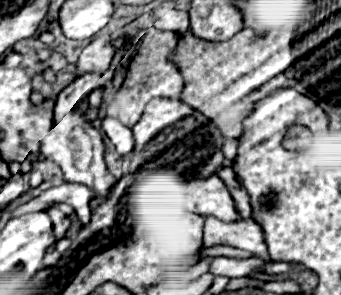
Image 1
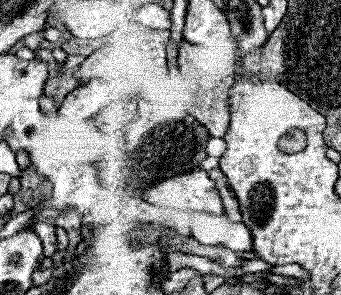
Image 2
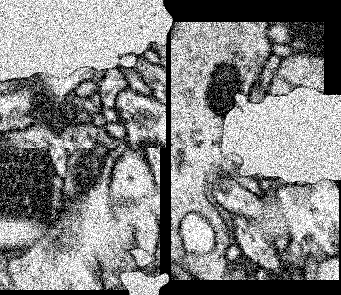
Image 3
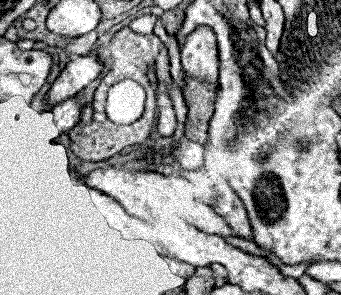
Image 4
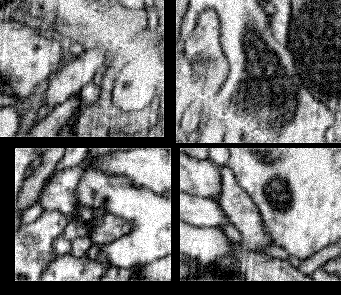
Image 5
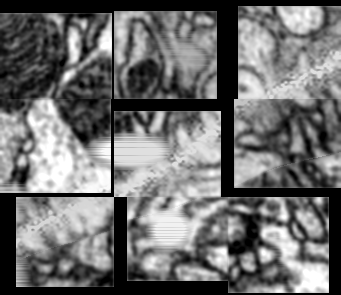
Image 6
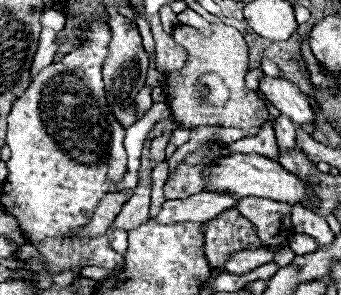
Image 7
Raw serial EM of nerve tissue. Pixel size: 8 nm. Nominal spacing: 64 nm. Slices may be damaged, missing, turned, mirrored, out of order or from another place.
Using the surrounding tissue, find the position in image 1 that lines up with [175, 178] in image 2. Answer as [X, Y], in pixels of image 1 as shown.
[184, 177]

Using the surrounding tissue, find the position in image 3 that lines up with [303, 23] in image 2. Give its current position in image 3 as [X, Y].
[34, 169]

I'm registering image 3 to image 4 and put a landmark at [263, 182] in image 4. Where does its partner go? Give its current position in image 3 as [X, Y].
[230, 69]

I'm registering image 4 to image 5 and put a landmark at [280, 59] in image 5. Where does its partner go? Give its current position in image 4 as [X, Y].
[277, 77]

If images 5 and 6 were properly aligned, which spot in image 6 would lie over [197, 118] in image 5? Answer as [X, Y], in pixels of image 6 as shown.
[177, 126]

